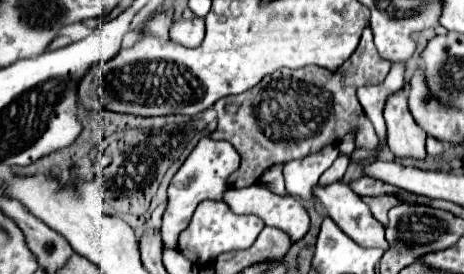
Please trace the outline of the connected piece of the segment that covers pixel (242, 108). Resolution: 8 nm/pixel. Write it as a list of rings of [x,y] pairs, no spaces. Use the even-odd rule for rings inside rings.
[[[365,28],[353,56],[335,72],[319,66],[305,66],[299,70],[283,68],[265,76],[255,88],[239,96],[217,100],[215,110],[219,126],[211,136],[217,140],[229,140],[241,154],[241,168],[231,174],[229,184],[233,188],[249,186],[257,182],[269,166],[315,154],[333,142],[341,142],[349,132],[355,136],[355,148],[375,148],[377,136],[359,104],[357,86],[381,84],[389,74],[389,68],[391,64],[377,54],[371,28]],[[267,94],[275,94],[273,112],[267,112],[269,106],[265,108],[263,104]]]

